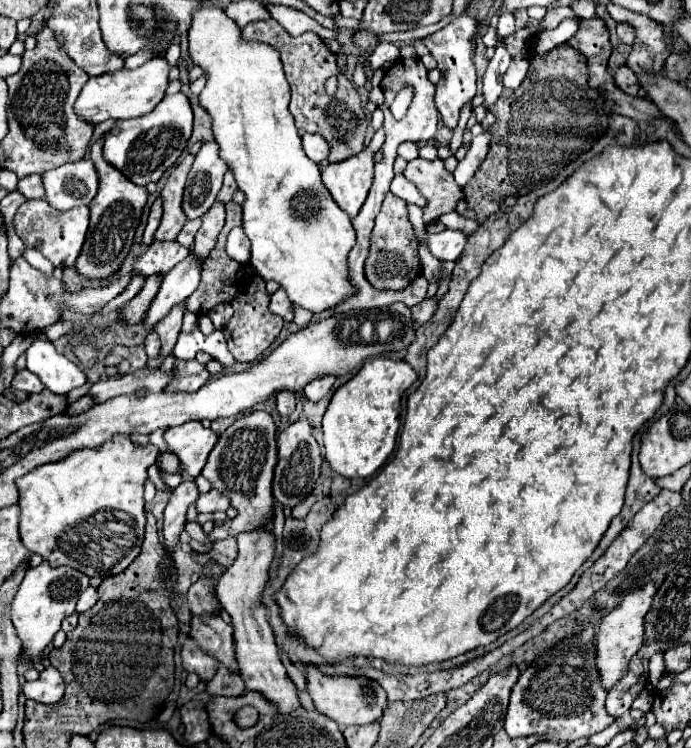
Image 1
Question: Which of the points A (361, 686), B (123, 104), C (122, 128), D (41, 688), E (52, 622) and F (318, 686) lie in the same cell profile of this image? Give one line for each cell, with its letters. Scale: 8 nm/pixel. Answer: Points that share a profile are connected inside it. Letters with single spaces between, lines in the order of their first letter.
A F
B
C
D
E

